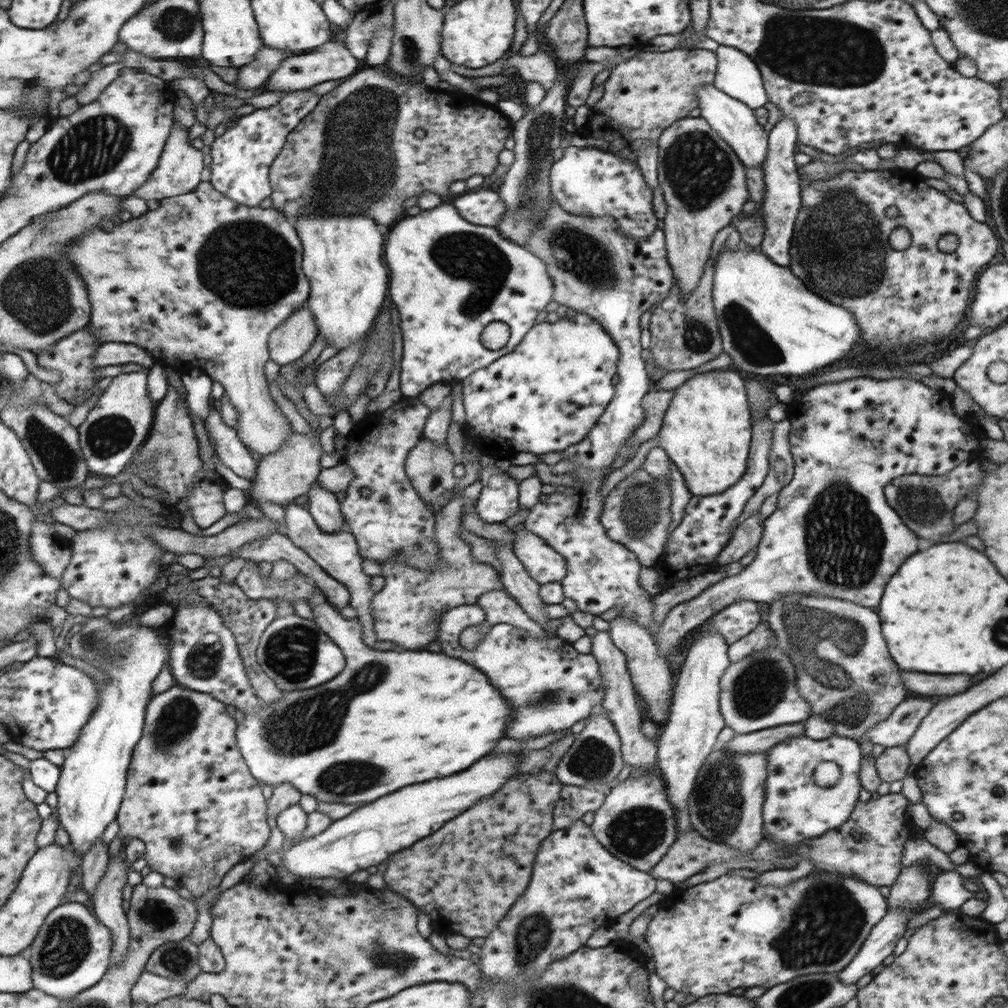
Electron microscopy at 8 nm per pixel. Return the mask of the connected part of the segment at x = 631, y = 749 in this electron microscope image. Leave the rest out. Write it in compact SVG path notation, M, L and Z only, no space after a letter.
M598 631L592 637L592 652L598 661L600 676L604 680L604 700L600 704L606 709L605 716L613 722L613 726L621 739L621 756L626 765L644 770L658 768L657 742L655 739L645 738L641 732L641 725L645 723L643 711L639 706L639 697L631 681L627 667L626 655L614 644L608 631Z

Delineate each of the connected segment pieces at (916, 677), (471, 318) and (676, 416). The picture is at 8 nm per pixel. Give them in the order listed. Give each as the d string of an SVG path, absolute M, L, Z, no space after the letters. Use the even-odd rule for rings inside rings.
M900 672L906 689L921 696L936 694L960 694L974 684L974 676L932 676L916 672Z
M440 204L434 210L424 210L418 216L410 216L410 218L402 218L388 234L388 240L385 241L386 246L383 258L385 265L389 271L389 301L391 301L400 312L400 328L403 336L403 355L401 361L402 371L400 372L400 387L403 396L416 397L424 392L427 388L437 384L444 383L444 381L459 380L464 381L470 377L472 372L485 368L492 364L498 358L504 356L506 353L512 352L514 347L518 346L524 335L536 324L538 314L553 301L554 282L549 276L546 264L542 259L535 256L522 246L517 246L515 242L505 240L498 232L496 227L478 226L472 224L470 221L458 216L458 210L452 204ZM492 322L503 322L510 327L510 337L506 345L499 350L490 350L484 347L480 341L480 334L482 330Z
M735 369L715 370L697 374L674 390L674 397L670 400L663 416L663 422L658 434L637 447L634 458L627 461L621 468L615 469L606 475L600 488L601 495L606 498L615 486L624 478L634 475L641 468L646 456L654 447L664 449L668 458L676 464L685 478L689 492L694 496L712 496L720 494L734 486L744 476L748 466L749 448L753 420L751 419L748 397L746 396L745 380L742 374Z

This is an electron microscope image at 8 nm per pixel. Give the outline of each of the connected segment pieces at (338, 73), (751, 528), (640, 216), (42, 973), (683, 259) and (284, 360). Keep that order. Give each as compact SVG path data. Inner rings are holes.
M343 42L322 44L318 48L312 48L308 54L288 56L278 68L272 72L263 86L263 91L268 92L292 92L310 89L312 86L331 78L347 78L357 72L358 59L354 58Z
M759 514L753 515L738 524L724 549L716 555L716 567L739 561L749 550L758 546L763 535L759 518Z
M569 146L563 156L550 168L550 191L560 206L576 216L612 216L618 224L618 230L624 237L636 241L648 241L658 228L658 219L652 205L653 189L646 184L644 176L634 161L612 154L612 152L594 149L593 147Z
M69 902L62 904L49 915L32 946L23 951L23 956L32 966L32 982L36 990L49 993L59 1000L71 1000L88 988L96 986L101 982L102 976L108 974L110 959L113 958L113 933L110 932L110 928L102 924L97 915L92 915L86 905Z
M701 116L682 118L668 126L660 135L657 146L658 182L667 205L663 219L667 259L675 281L680 284L681 298L686 299L703 278L718 231L730 225L734 216L741 214L742 206L749 201L746 167L734 149Z
M306 305L294 312L269 336L269 356L279 366L297 362L318 336L318 328Z

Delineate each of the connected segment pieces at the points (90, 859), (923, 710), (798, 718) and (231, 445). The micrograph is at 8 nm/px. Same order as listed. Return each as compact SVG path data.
M98 840L94 842L94 848L84 855L81 860L83 889L88 895L96 892L96 886L98 886L100 878L106 874L106 869L111 860L108 849L108 844Z
M928 698L904 699L890 713L887 720L876 724L863 738L886 748L904 747L918 729L919 722L928 715L932 707L933 704Z
M776 641L762 651L731 662L720 677L719 708L725 726L730 726L737 734L749 734L806 721L813 716L812 705L800 695L796 680L797 670L792 658L776 645Z
M212 408L204 421L204 426L215 440L216 456L238 476L252 481L257 475L259 460L248 451L248 447L238 438L237 429L222 421L220 412Z

